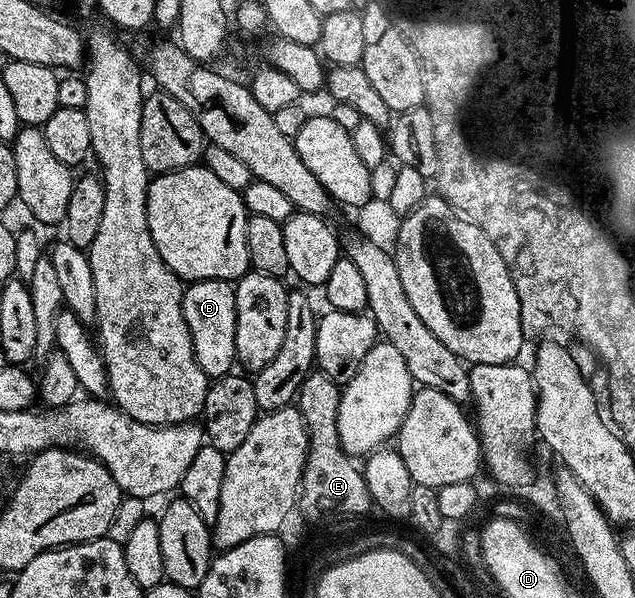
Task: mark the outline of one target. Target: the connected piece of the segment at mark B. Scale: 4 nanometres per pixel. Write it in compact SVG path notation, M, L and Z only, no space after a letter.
M192 281L183 291L183 314L189 327L195 358L208 379L228 376L236 368L237 311L235 295L237 289L229 281Z

